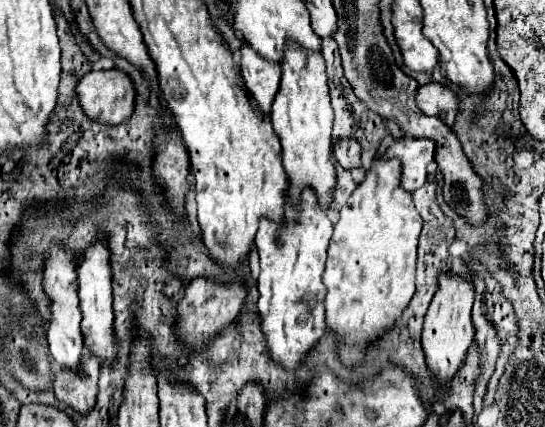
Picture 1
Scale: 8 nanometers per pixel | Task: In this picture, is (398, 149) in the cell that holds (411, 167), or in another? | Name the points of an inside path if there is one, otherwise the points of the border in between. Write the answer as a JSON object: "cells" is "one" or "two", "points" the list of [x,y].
{"cells":"one","points":[[407,156]]}

